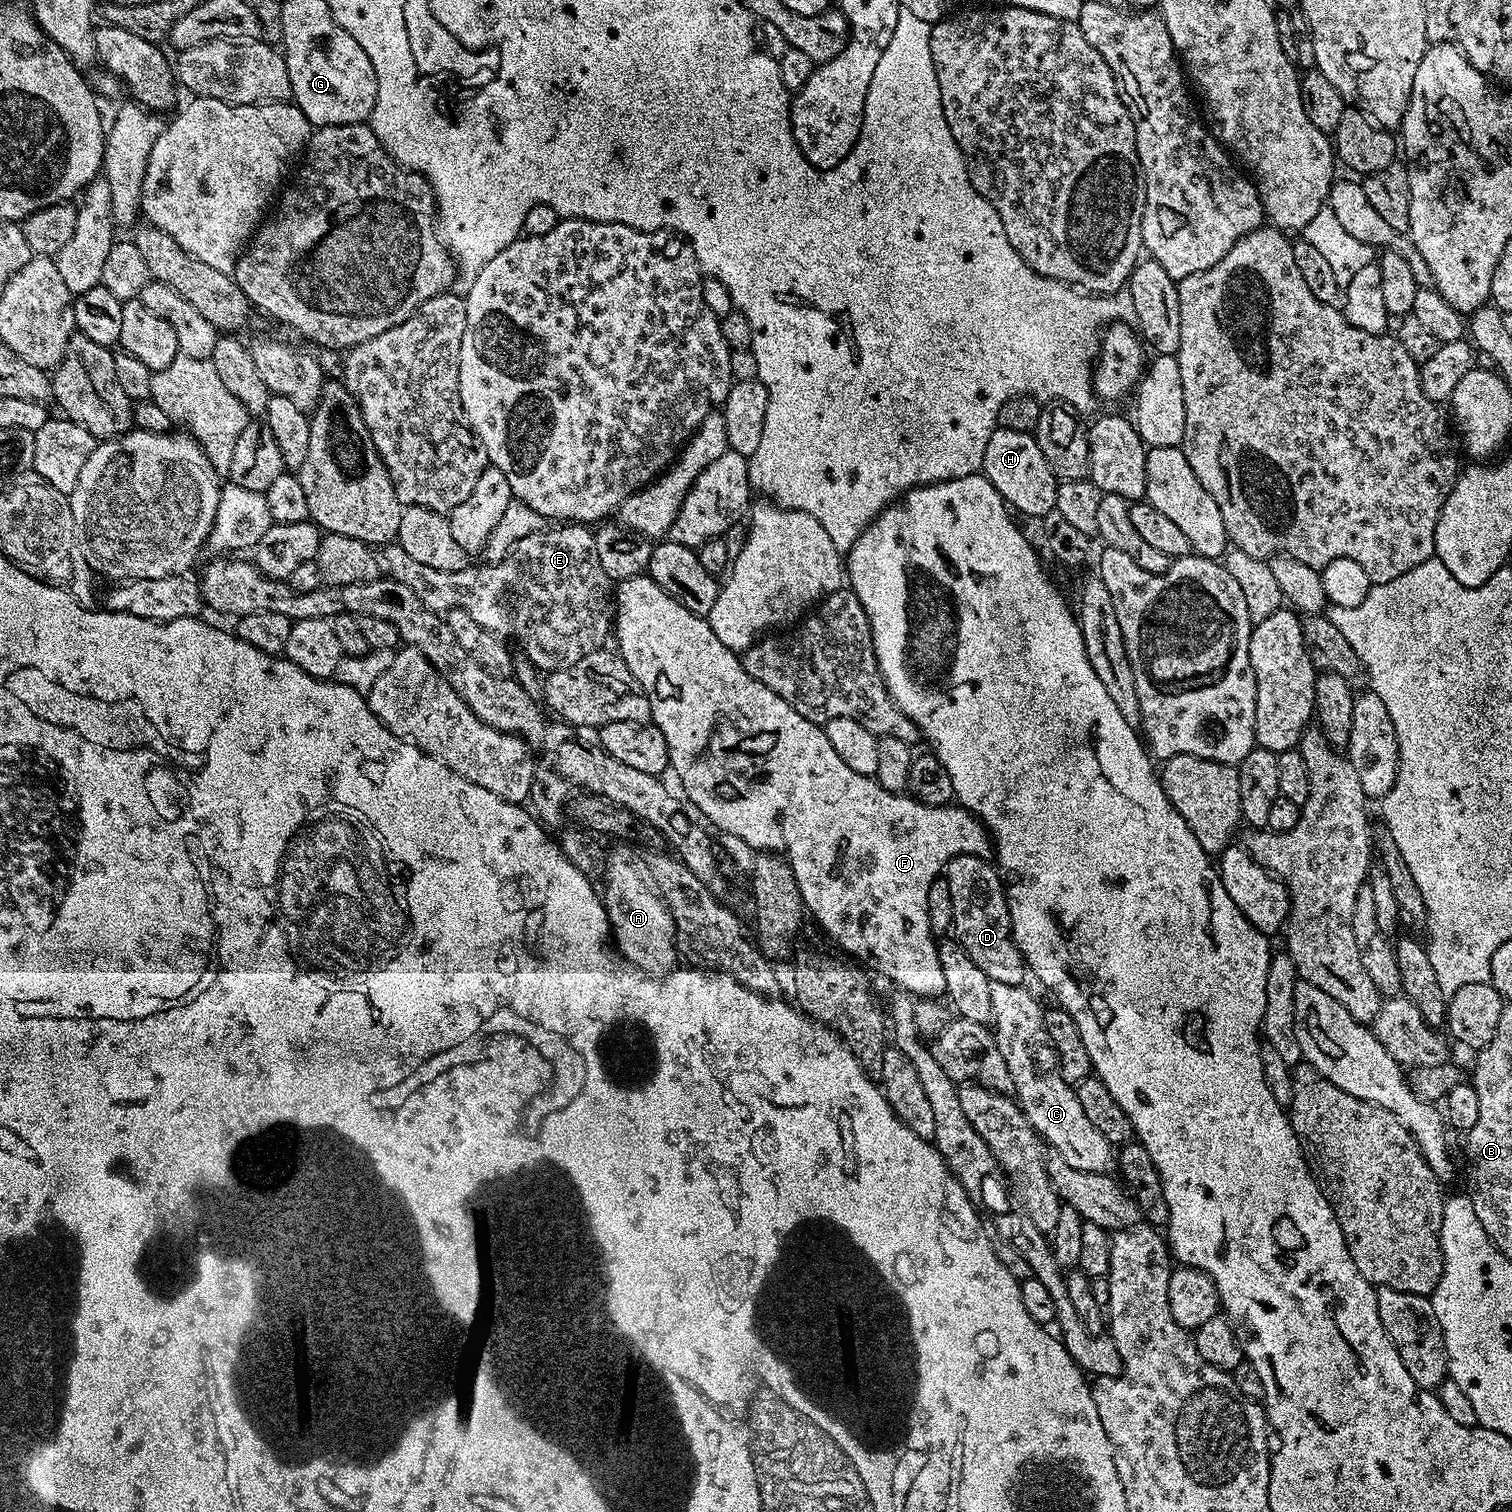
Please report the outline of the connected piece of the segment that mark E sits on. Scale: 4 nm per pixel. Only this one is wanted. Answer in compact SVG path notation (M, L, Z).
M564 522L559 526L545 527L543 532L526 534L522 542L512 547L505 560L484 562L481 568L469 566L457 572L434 570L434 566L422 566L422 562L410 558L399 542L383 545L378 559L381 569L391 579L402 582L402 586L410 586L410 590L430 606L430 610L441 614L455 608L466 610L470 618L474 618L474 622L487 632L501 638L513 636L517 646L528 655L529 662L536 668L544 668L545 673L574 666L574 662L582 662L586 654L603 649L604 639L607 636L609 639L614 624L614 608L610 603L614 584L608 579L606 570L602 570L602 562L598 562L595 531L583 524Z

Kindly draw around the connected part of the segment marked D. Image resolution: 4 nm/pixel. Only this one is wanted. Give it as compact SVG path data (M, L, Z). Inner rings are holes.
M959 856L944 869L942 878L950 886L954 906L951 935L970 954L970 962L994 984L1021 986L1025 983L1024 956L1012 940L1012 923L1004 897L1004 881L995 865L982 856Z

